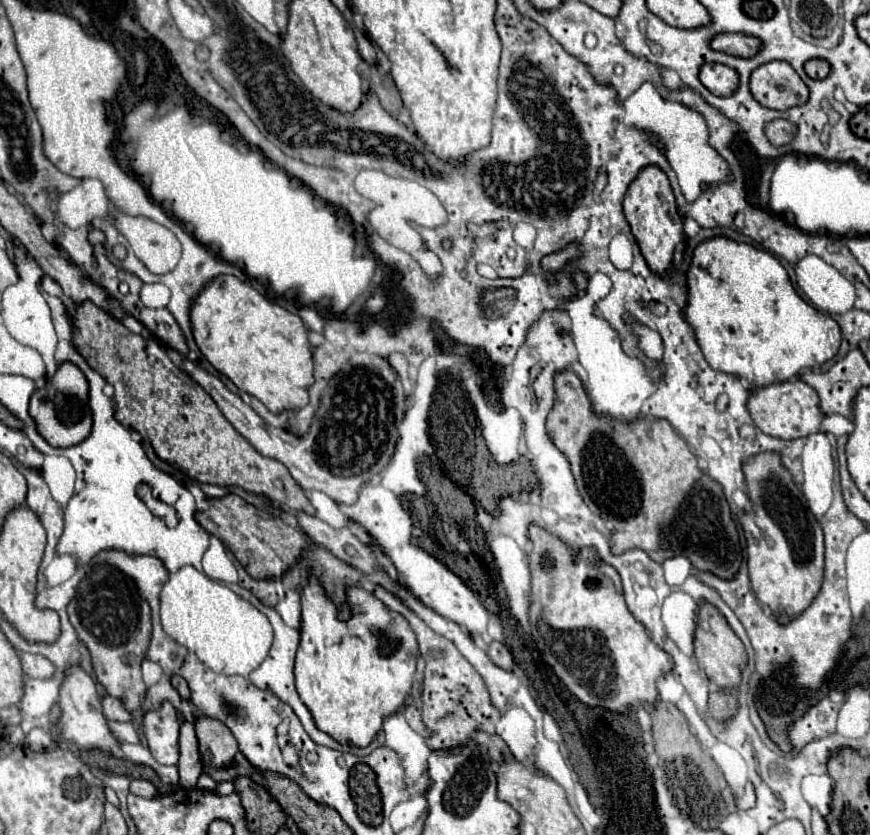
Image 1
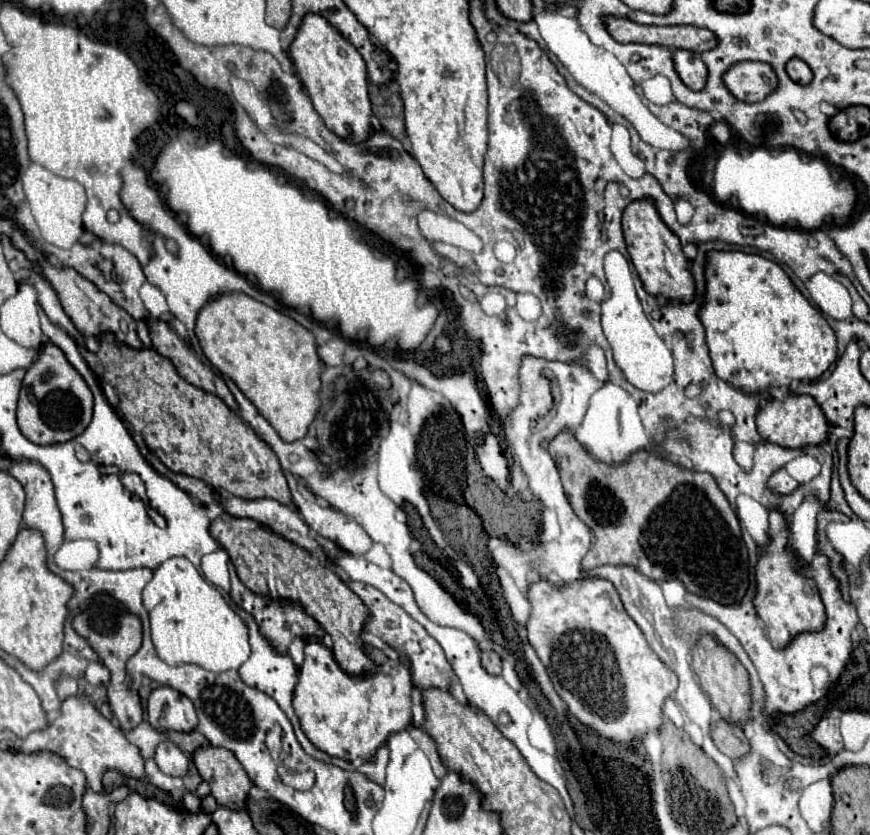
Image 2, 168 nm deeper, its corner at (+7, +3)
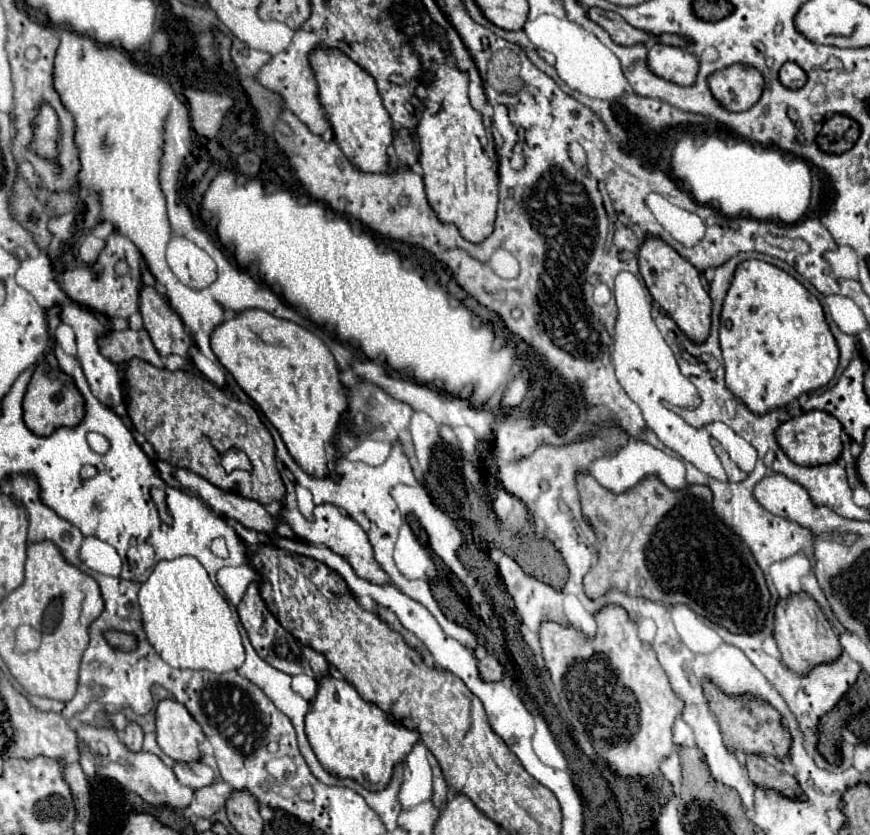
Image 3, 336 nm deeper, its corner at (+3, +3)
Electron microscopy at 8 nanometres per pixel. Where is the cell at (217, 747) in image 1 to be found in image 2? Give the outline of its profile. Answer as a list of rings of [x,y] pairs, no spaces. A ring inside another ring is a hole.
[[[206,745],[194,753],[194,765],[210,785],[212,797],[220,807],[228,807],[232,811],[246,809],[252,783],[230,751]]]

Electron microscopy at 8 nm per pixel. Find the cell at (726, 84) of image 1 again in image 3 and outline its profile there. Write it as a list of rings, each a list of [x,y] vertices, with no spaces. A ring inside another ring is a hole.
[[[654,43],[648,49],[648,65],[650,71],[656,73],[658,77],[664,77],[684,87],[696,83],[698,67],[700,67],[698,59],[690,51],[662,43]]]

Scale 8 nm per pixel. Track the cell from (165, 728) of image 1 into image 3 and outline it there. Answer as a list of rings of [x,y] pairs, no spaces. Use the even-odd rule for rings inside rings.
[[[176,761],[172,769],[176,773],[176,779],[192,789],[200,789],[214,781],[214,771],[202,761]]]

